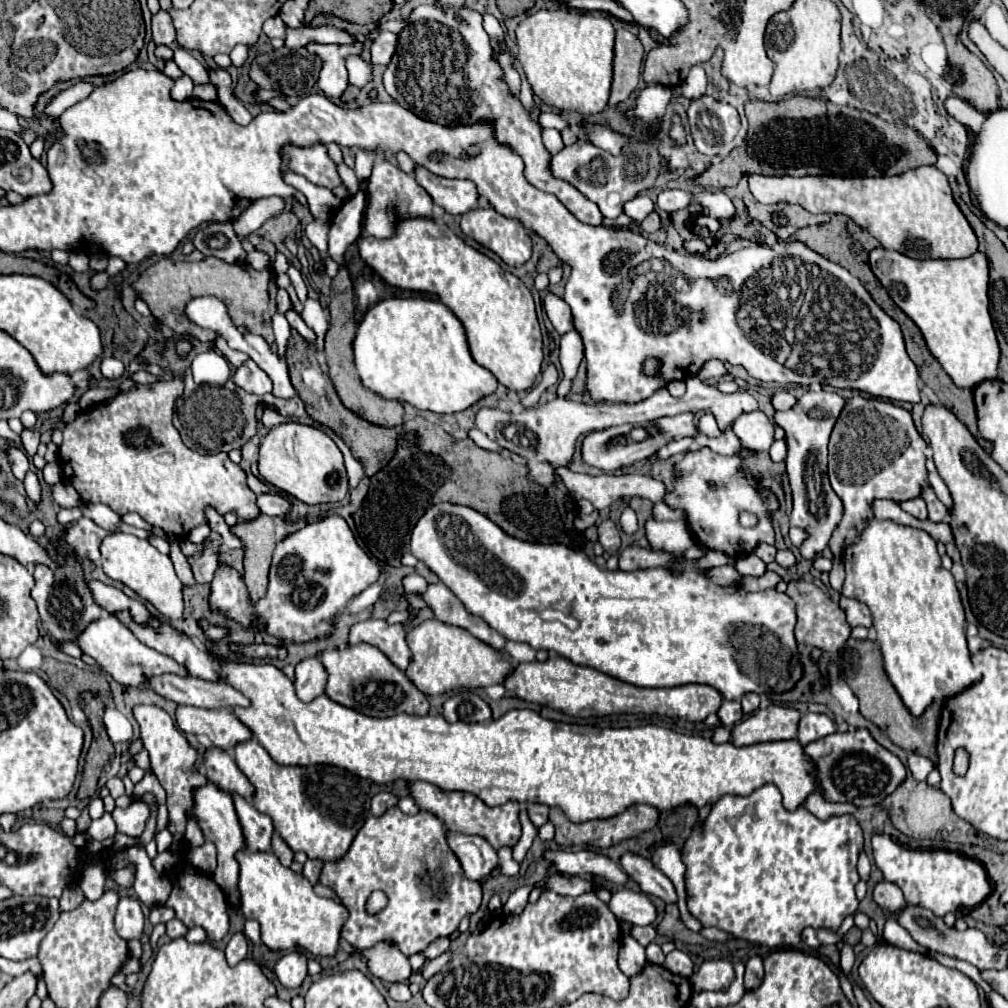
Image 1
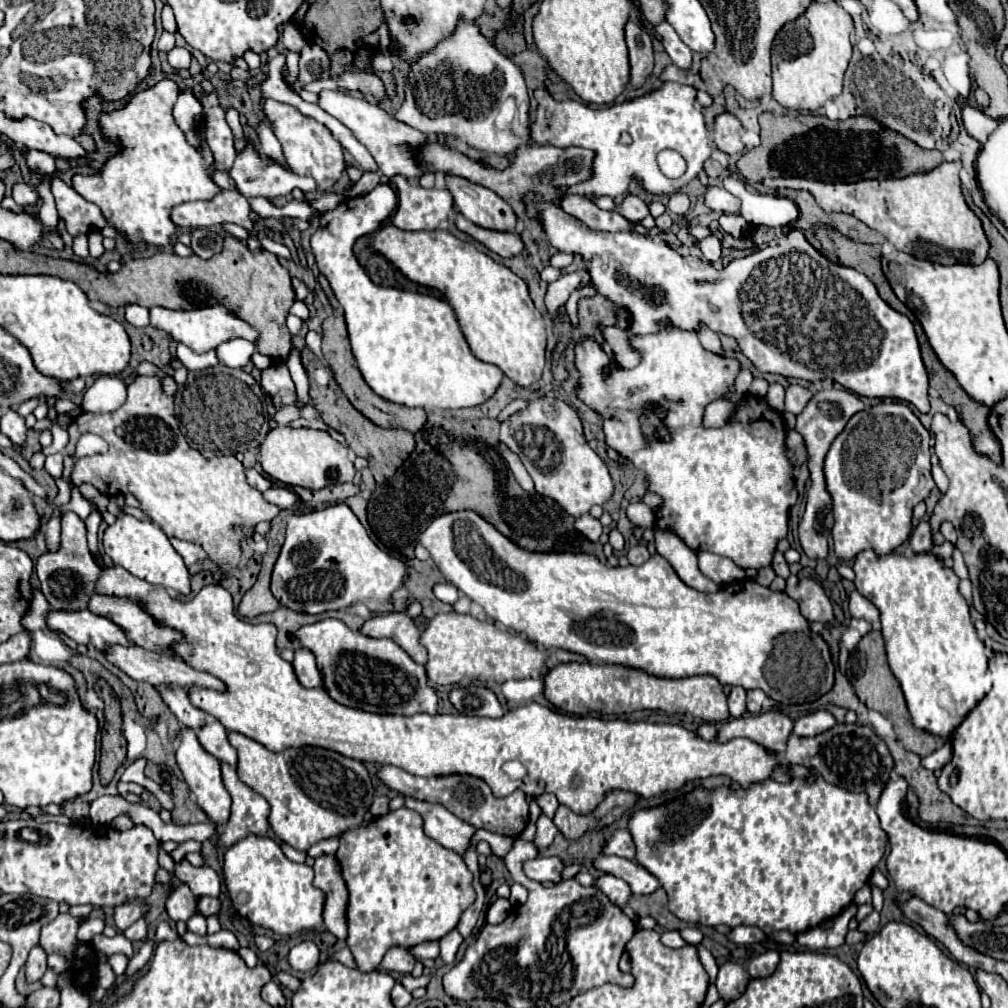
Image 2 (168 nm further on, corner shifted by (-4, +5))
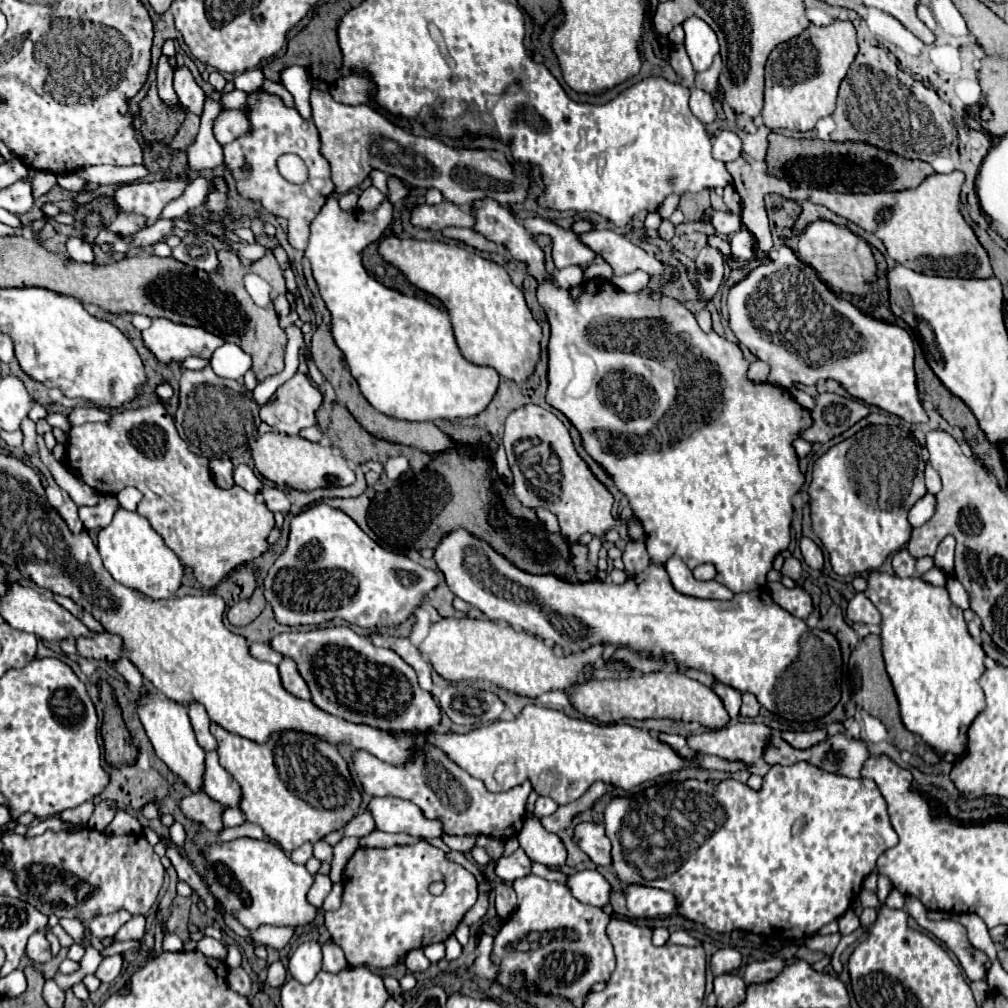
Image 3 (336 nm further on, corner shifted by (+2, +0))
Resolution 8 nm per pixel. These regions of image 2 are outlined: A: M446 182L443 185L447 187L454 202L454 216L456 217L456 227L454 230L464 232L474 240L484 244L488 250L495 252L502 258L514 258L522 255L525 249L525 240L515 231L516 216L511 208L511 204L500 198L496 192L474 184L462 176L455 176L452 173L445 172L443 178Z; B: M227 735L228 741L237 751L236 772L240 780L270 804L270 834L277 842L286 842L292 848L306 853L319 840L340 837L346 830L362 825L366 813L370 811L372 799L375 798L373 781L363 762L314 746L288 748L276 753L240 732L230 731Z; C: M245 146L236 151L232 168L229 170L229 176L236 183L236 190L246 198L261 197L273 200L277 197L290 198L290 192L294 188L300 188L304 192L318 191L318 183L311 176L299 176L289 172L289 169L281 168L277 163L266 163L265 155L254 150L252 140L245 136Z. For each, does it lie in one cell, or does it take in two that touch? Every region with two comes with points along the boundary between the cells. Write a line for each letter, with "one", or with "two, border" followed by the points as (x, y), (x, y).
A: two, border (456, 213), (460, 212), (467, 219), (483, 227), (514, 231)
B: one
C: one

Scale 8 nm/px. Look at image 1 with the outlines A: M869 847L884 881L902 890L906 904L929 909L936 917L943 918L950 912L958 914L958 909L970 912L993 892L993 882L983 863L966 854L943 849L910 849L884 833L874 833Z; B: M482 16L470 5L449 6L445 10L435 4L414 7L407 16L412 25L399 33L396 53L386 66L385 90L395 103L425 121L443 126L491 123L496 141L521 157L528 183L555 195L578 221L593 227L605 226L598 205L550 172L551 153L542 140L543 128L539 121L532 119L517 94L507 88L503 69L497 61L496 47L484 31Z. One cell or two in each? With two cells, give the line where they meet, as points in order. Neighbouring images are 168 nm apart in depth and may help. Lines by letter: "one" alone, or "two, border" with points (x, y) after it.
A: one
B: one

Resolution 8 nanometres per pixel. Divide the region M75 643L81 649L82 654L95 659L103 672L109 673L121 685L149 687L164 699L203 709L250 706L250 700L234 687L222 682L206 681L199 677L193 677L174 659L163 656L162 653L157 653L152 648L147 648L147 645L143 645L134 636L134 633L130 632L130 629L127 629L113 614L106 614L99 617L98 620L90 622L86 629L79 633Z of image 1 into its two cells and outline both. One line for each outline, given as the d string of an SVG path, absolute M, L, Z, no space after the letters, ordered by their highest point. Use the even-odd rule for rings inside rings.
M106 614L99 617L98 620L90 622L86 629L79 633L75 643L81 649L82 654L95 659L103 672L109 673L121 685L147 688L145 677L159 674L178 674L181 676L189 674L174 659L163 656L162 653L157 653L154 649L143 645L134 636L134 633L130 632L130 629L127 629L113 614Z
M159 674L145 677L147 686L156 694L177 704L203 709L248 707L250 700L240 691L222 682L212 682L178 674Z

